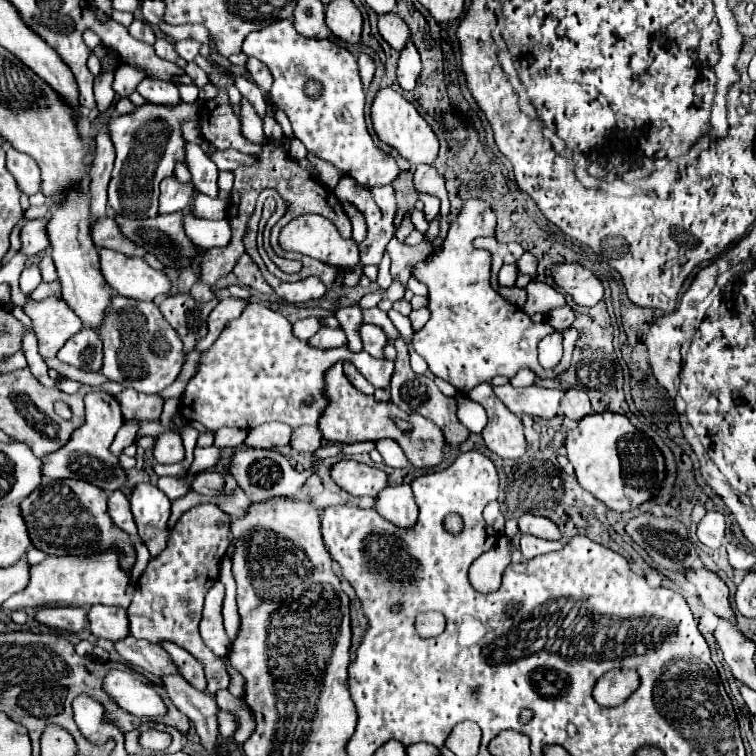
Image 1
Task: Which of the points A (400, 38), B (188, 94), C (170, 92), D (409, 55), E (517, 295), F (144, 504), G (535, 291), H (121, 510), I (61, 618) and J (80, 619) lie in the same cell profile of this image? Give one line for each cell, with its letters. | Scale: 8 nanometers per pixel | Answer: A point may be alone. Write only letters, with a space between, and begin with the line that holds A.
A
B
C
D
E
F
G
H
I J

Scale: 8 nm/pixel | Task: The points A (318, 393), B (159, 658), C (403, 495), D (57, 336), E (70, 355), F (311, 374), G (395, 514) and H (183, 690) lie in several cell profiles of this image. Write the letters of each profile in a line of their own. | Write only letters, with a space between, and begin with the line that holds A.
A F
B
C G
D
E
H

